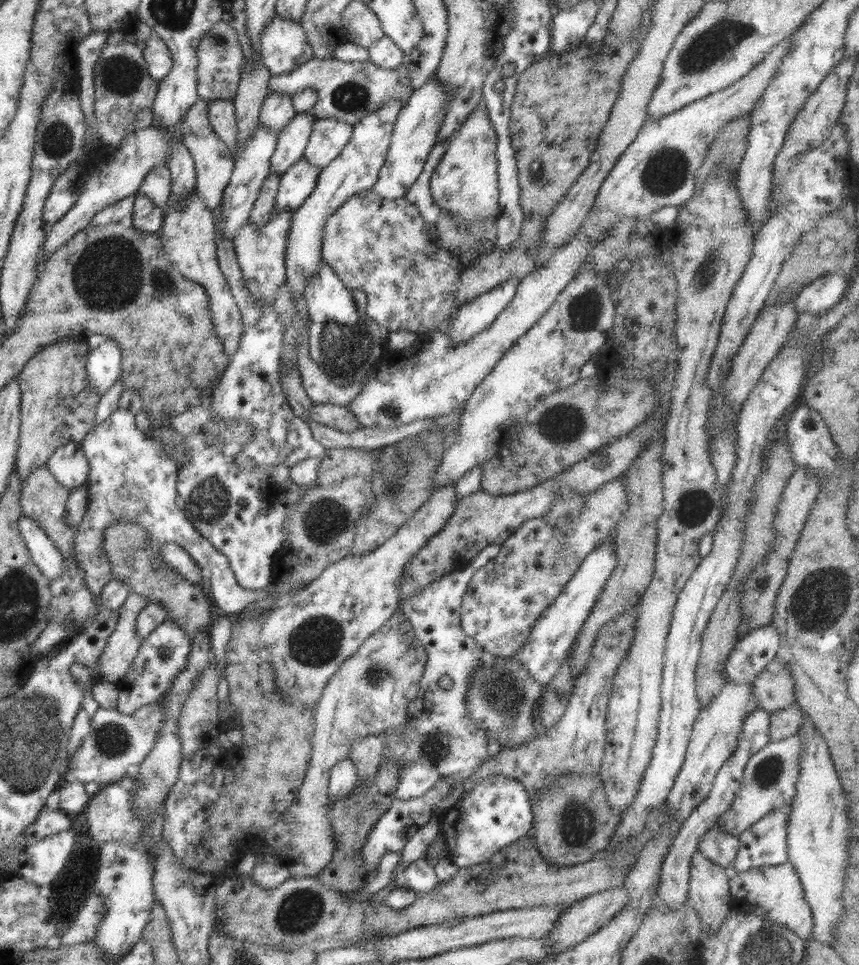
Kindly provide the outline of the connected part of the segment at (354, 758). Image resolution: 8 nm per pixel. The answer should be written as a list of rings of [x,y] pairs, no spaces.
[[[365,736],[361,742],[353,744],[349,751],[349,759],[356,765],[360,780],[371,780],[383,762],[383,738],[381,736]]]

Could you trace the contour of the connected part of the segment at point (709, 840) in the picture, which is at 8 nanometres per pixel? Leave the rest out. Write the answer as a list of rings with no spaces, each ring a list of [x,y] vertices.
[[[716,824],[701,836],[698,851],[714,864],[731,872],[739,846],[740,841],[736,835],[721,831],[721,828]]]

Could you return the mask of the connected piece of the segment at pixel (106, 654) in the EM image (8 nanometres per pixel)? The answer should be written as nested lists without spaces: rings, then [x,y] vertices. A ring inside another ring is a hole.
[[[128,593],[126,597],[124,604],[119,608],[116,628],[108,637],[106,648],[97,664],[97,674],[106,682],[116,683],[130,670],[141,645],[136,623],[140,611],[149,600],[132,593]]]

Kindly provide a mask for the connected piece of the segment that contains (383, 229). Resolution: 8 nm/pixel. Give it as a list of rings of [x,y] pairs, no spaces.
[[[372,190],[359,192],[356,196],[344,201],[344,204],[337,208],[332,216],[328,217],[324,225],[324,234],[321,246],[321,257],[328,263],[332,270],[340,277],[340,280],[346,285],[346,288],[353,290],[360,288],[366,293],[367,306],[365,313],[375,320],[384,332],[408,330],[408,332],[424,333],[425,331],[446,330],[447,318],[451,316],[451,312],[455,310],[456,292],[461,281],[462,266],[448,251],[436,246],[437,228],[435,223],[427,223],[418,212],[416,205],[411,203],[406,197],[393,200],[392,203],[383,200],[379,194]]]

